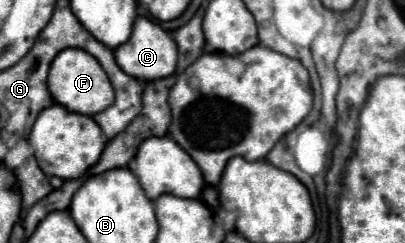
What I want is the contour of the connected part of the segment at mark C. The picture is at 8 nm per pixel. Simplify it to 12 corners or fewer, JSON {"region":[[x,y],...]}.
{"region":[[136,18],[116,64],[146,82],[172,76],[178,60],[170,32]]}

